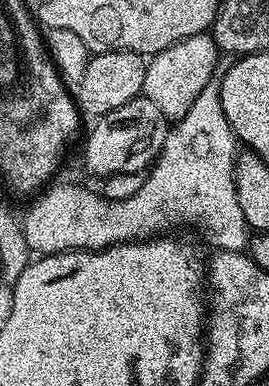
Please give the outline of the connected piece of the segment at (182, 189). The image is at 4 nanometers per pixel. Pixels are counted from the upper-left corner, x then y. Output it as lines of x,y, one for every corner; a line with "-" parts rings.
217,78
208,81
192,109
167,130
162,151
140,189
127,200
110,200
97,190
73,187
70,183
47,186
33,200
35,203
27,209
26,216
21,216
27,245
42,255
75,249
100,251
118,243
158,237
169,232
166,231
169,227
187,223
199,227
215,243
215,248
245,252
248,228
234,184
234,161
240,154
240,143
228,125
228,117
224,117
221,89

